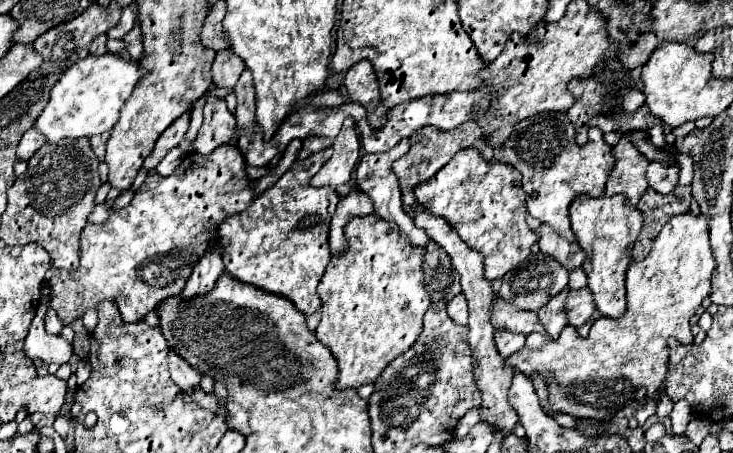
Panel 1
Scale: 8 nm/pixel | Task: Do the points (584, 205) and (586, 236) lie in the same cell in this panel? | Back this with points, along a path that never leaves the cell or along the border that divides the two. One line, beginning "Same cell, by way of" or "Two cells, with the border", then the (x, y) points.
Same cell, by way of (587, 221)

